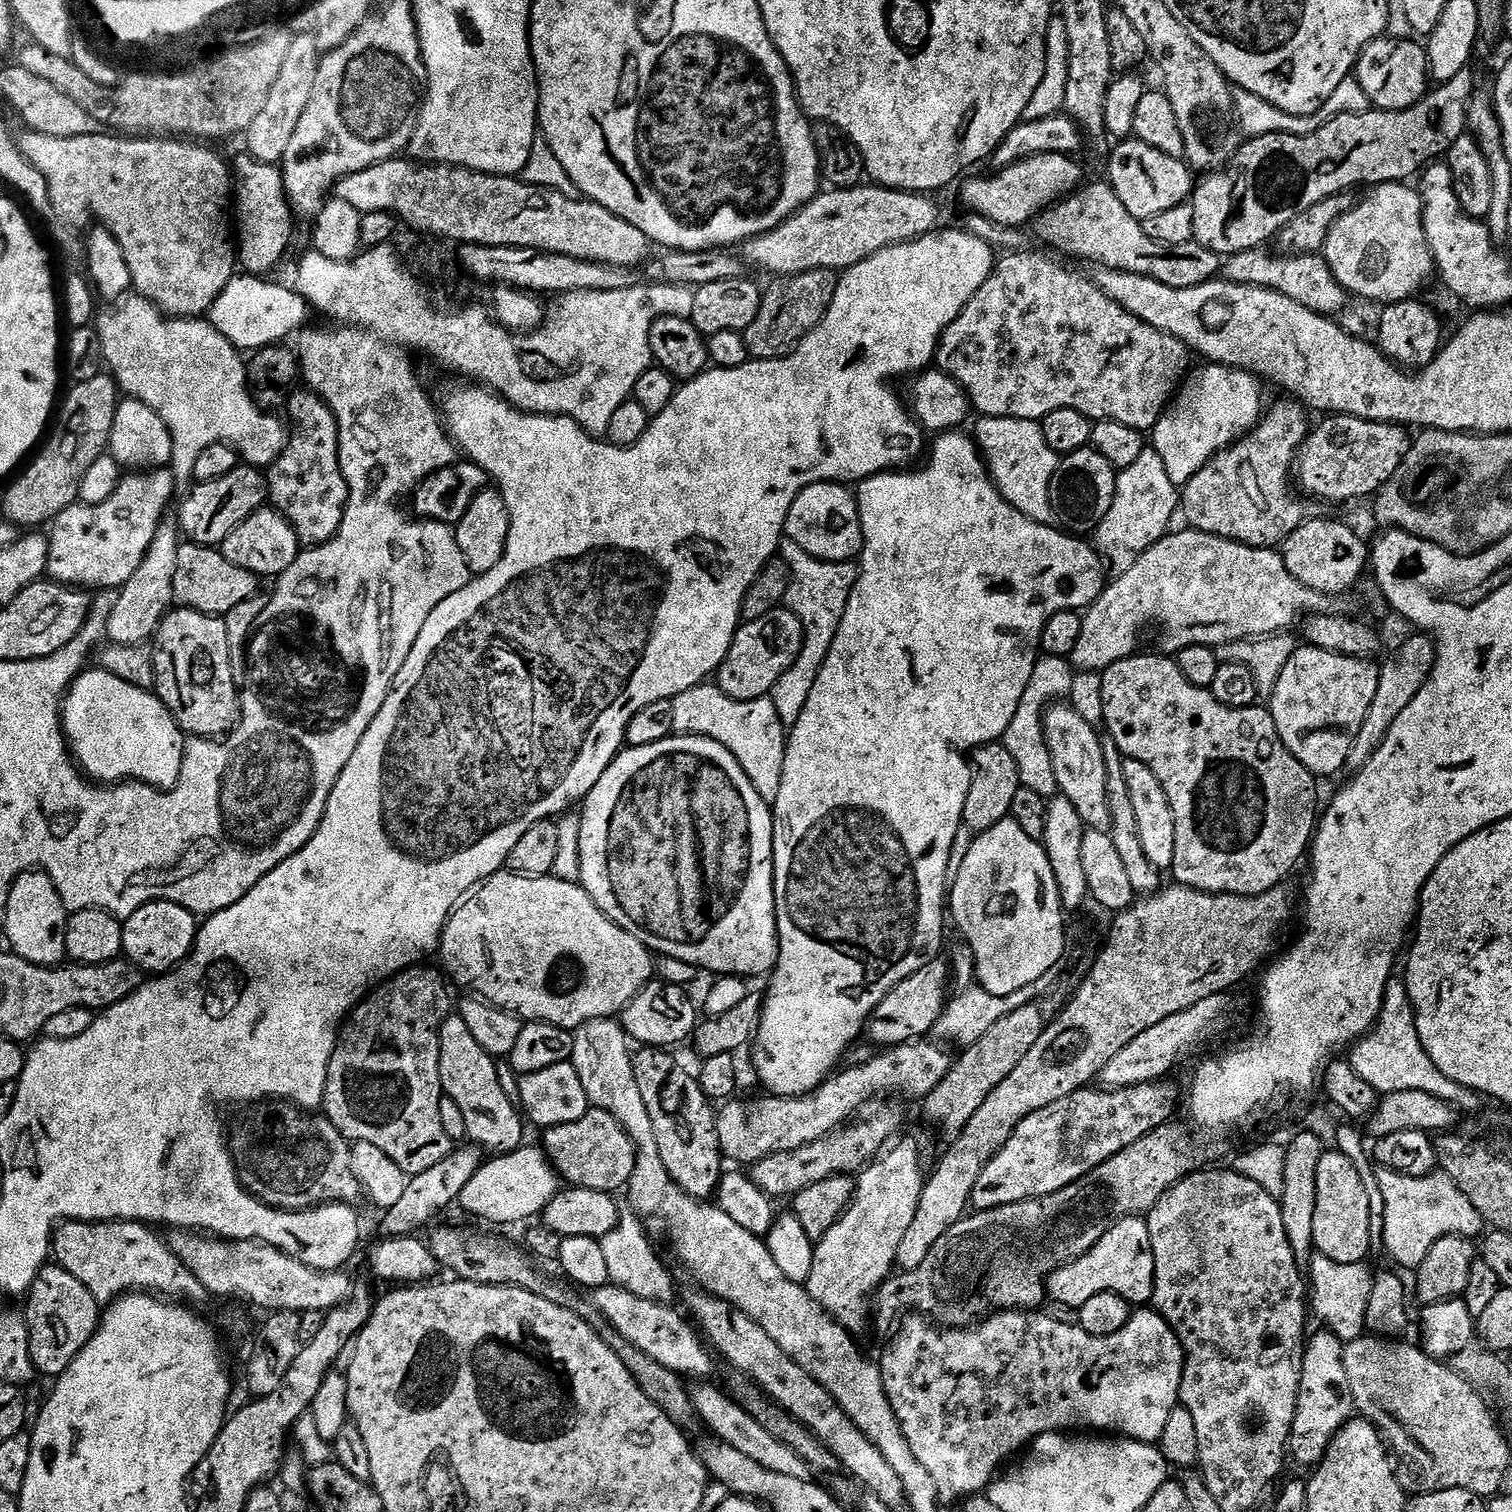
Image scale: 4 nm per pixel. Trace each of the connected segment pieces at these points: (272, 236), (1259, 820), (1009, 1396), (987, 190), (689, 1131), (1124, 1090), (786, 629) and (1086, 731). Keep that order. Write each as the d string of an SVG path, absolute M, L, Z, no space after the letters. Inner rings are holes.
M243 154L234 164L234 212L240 215L238 220L238 256L249 273L268 274L272 267L283 258L292 244L292 220L294 213L292 205L288 203L288 196L284 193L284 177L281 169L272 164L263 164L263 159L253 158Z
M1133 654L1114 662L1109 668L1103 669L1100 676L1100 703L1104 720L1108 723L1108 730L1113 740L1121 748L1123 755L1128 758L1143 760L1154 770L1154 774L1162 782L1168 795L1170 810L1174 814L1176 829L1174 830L1174 854L1179 863L1193 868L1196 872L1229 872L1237 876L1244 884L1249 884L1253 893L1265 892L1271 888L1283 885L1284 880L1296 868L1300 859L1305 859L1309 851L1313 835L1318 823L1318 808L1316 812L1316 783L1317 777L1310 769L1297 760L1296 755L1289 750L1282 741L1276 729L1276 723L1271 711L1261 706L1233 706L1224 704L1207 687L1195 684L1186 678L1179 663L1168 656L1140 656Z
M1001 1310L995 1314L989 1315L987 1319L983 1321L984 1324L981 1328L976 1328L973 1332L967 1332L967 1327L964 1326L956 1326L951 1330L952 1332L939 1332L938 1329L935 1328L932 1324L927 1324L926 1321L923 1320L925 1317L920 1314L909 1314L903 1317L902 1323L899 1325L898 1331L895 1333L896 1341L892 1344L892 1349L889 1350L888 1353L885 1354L884 1357L879 1357L878 1363L880 1365L880 1373L882 1374L882 1378L884 1379L884 1389L886 1390L886 1394L890 1398L890 1404L892 1409L894 1410L894 1414L898 1418L898 1422L900 1423L900 1429L902 1430L904 1437L910 1442L910 1446L914 1450L916 1457L920 1462L922 1462L922 1466L926 1466L926 1470L930 1470L930 1474L932 1477L937 1480L941 1485L946 1486L948 1484L948 1488L953 1492L954 1495L960 1496L959 1498L967 1498L970 1496L974 1496L980 1493L983 1493L985 1489L987 1489L988 1485L993 1483L997 1479L998 1473L1001 1471L1000 1463L1003 1460L1008 1460L1011 1458L1015 1452L1020 1452L1029 1447L1032 1441L1038 1440L1042 1434L1046 1434L1047 1432L1064 1432L1065 1430L1069 1430L1068 1428L1097 1428L1097 1433L1100 1434L1115 1434L1120 1438L1127 1438L1129 1440L1140 1440L1144 1444L1156 1444L1160 1442L1163 1438L1164 1431L1166 1430L1167 1423L1170 1422L1170 1416L1173 1411L1180 1404L1180 1383L1182 1382L1182 1378L1184 1377L1184 1346L1180 1343L1179 1336L1176 1335L1175 1328L1172 1327L1171 1324L1168 1323L1167 1320L1164 1319L1163 1315L1159 1311L1151 1310L1152 1312L1140 1312L1144 1310L1136 1310L1133 1311L1132 1321L1129 1322L1126 1326L1122 1326L1122 1330L1118 1330L1114 1334L1110 1334L1109 1336L1095 1336L1094 1334L1090 1334L1084 1328L1077 1326L1075 1323L1072 1324L1063 1324L1060 1320L1055 1320L1052 1316L1043 1316L1043 1311L1040 1310Z
M1037 152L1035 156L1016 160L1012 164L1003 165L996 171L1000 172L994 173L993 176L969 175L959 185L959 188L961 187L960 200L966 207L982 212L988 219L998 224L1012 226L1034 219L1040 211L1041 215L1057 200L1081 187L1085 179L1083 178L1084 172L1080 169L1076 158L1063 152Z
M644 1046L635 1053L634 1063L638 1090L642 1090L643 1111L648 1112L648 1120L652 1123L652 1136L656 1139L656 1148L660 1151L660 1160L668 1171L667 1179L678 1185L699 1201L707 1201L717 1195L720 1178L725 1171L725 1157L720 1146L720 1130L718 1112L713 1101L700 1089L700 1081L692 1076L676 1061L675 1051L664 1046Z
M1159 1078L1149 1080L1147 1083L1131 1084L1128 1087L1109 1087L1107 1090L1103 1087L1100 1087L1100 1089L1096 1088L1097 1086L1089 1086L1054 1102L1050 1106L1046 1106L1042 1110L1034 1110L1034 1114L1030 1114L1026 1118L1022 1118L1022 1122L1018 1122L1018 1126L1014 1130L1014 1134L1010 1134L1006 1146L1002 1146L1002 1150L998 1150L998 1154L994 1154L994 1158L990 1158L990 1162L986 1162L986 1170L982 1170L982 1174L978 1174L978 1182L974 1182L971 1207L977 1212L985 1212L998 1206L1023 1202L1023 1200L1033 1200L1035 1196L1054 1194L1058 1190L1062 1190L1062 1186L1070 1186L1070 1182L1078 1182L1078 1178L1090 1174L1090 1170L1094 1170L1094 1166L1114 1158L1114 1154L1126 1150L1126 1146L1138 1142L1138 1138L1150 1134L1154 1129L1161 1128L1163 1124L1169 1123L1173 1119L1172 1110L1176 1106L1176 1088L1172 1084L1167 1084L1166 1081L1167 1079Z
M787 606L770 610L762 617L745 619L736 629L730 650L720 663L718 687L736 700L767 697L772 687L794 666L805 642L805 624Z
M1056 702L1051 705L1047 709L1047 711L1044 713L1044 721L1045 721L1045 731L1046 731L1046 736L1049 741L1054 742L1054 740L1060 740L1060 758L1058 756L1058 764L1059 767L1062 769L1064 767L1064 772L1066 775L1068 775L1068 788L1070 791L1072 791L1072 796L1071 799L1074 801L1075 805L1077 808L1081 810L1087 810L1087 808L1096 808L1099 806L1101 807L1102 801L1107 797L1108 795L1108 761L1109 757L1107 755L1104 756L1104 744L1102 741L1100 741L1100 736L1098 733L1095 732L1094 729L1091 728L1090 725L1088 725L1088 720L1086 717L1083 716L1085 713L1083 711L1080 712L1075 712L1074 709L1071 708L1070 705L1068 704L1058 704L1062 702Z

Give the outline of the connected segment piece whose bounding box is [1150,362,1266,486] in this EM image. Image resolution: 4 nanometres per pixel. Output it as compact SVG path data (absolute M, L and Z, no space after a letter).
M1204 362L1201 368L1195 368L1187 373L1172 403L1165 408L1150 432L1151 447L1166 462L1166 474L1177 486L1187 484L1188 479L1198 474L1198 470L1210 463L1221 449L1254 428L1266 408L1260 380L1256 376L1251 376L1254 375L1251 371L1239 366L1229 366L1224 362Z

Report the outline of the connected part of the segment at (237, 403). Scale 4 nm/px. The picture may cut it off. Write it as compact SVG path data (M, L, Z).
M125 294L115 304L116 308L101 307L94 320L94 327L100 333L103 363L112 367L111 375L125 393L145 400L166 422L172 432L170 464L179 481L191 481L198 454L202 454L206 446L221 443L225 438L252 466L271 465L280 456L288 445L289 429L284 429L278 417L263 412L255 404L257 401L248 383L248 366L245 357L240 357L243 356L241 349L228 340L211 319L165 314L159 304L141 294Z

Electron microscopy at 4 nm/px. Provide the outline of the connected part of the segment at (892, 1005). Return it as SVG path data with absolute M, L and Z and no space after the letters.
M944 958L929 960L926 966L922 966L910 978L898 982L876 1008L871 1020L866 1025L867 1035L872 1035L876 1046L891 1046L894 1044L906 1044L909 1040L924 1038L935 1029L940 1021L945 1007L950 999L948 992L948 980L950 984L950 964Z

